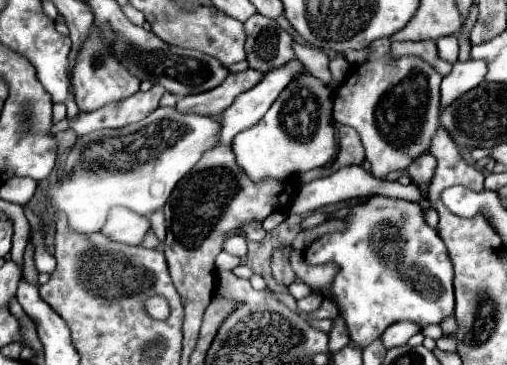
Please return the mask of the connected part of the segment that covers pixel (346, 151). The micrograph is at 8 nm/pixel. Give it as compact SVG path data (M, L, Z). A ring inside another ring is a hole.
M340 127L338 129L338 137L340 137L340 151L338 151L338 157L334 163L322 167L322 169L316 169L316 171L308 171L304 175L300 175L300 183L310 183L314 179L320 179L320 177L326 177L326 175L332 175L334 171L342 169L342 167L348 167L348 165L362 165L364 161L364 147L362 147L362 141L358 137L358 133L350 127Z

